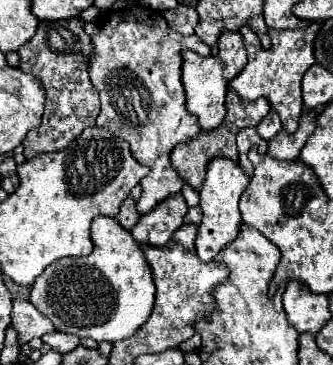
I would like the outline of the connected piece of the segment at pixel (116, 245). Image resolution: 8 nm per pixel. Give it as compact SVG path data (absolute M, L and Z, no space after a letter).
M95 217L91 223L93 253L55 261L31 287L31 303L53 321L55 331L91 337L97 343L129 339L151 315L155 283L141 247L113 217Z

